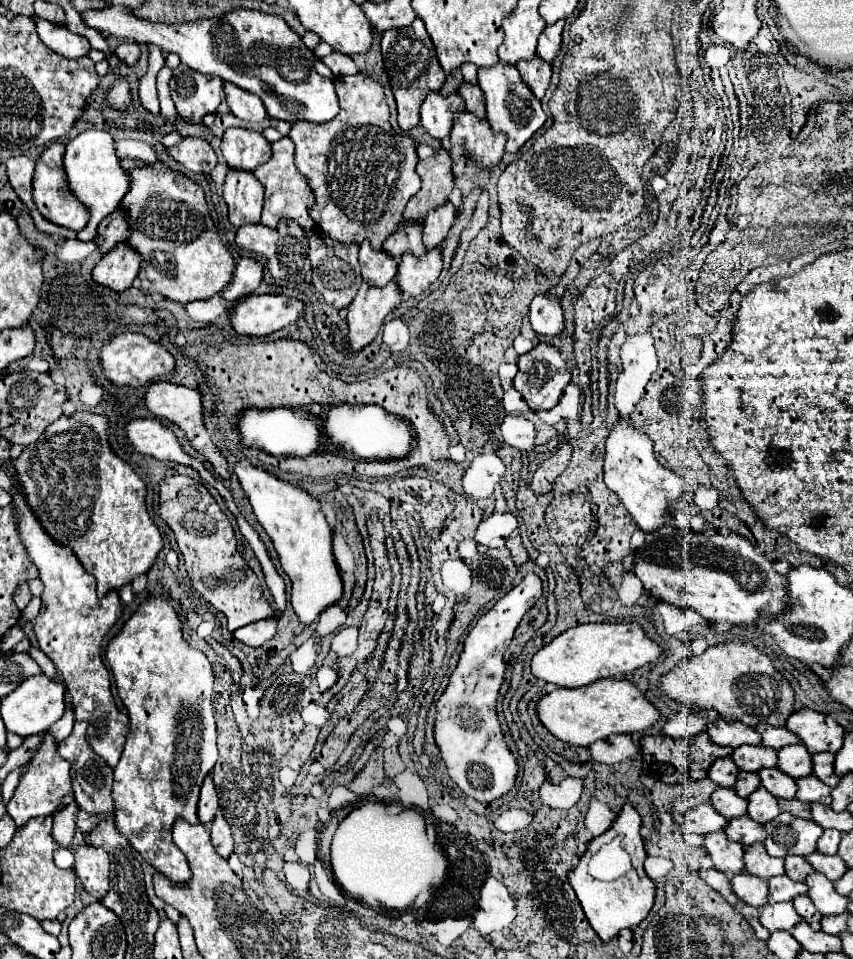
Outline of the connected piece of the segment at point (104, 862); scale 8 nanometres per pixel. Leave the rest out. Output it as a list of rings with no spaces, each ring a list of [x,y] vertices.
[[[89,843],[79,845],[75,851],[75,873],[81,879],[83,887],[89,895],[103,897],[109,889],[109,855],[101,847],[93,847]]]

